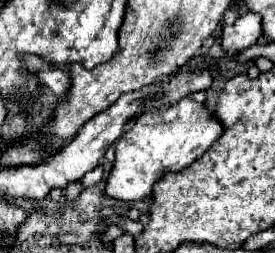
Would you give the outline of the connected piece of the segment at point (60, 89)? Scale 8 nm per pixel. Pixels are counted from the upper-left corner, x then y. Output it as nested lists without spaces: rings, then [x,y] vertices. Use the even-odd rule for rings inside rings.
[[[26,55],[22,61],[24,61],[28,67],[40,71],[42,83],[46,83],[56,97],[64,99],[64,97],[68,95],[72,83],[70,83],[70,75],[68,75],[66,71],[62,71],[62,69],[58,69],[58,67],[50,67],[50,65],[46,65],[46,63],[42,63],[40,59],[30,57],[30,55]]]

